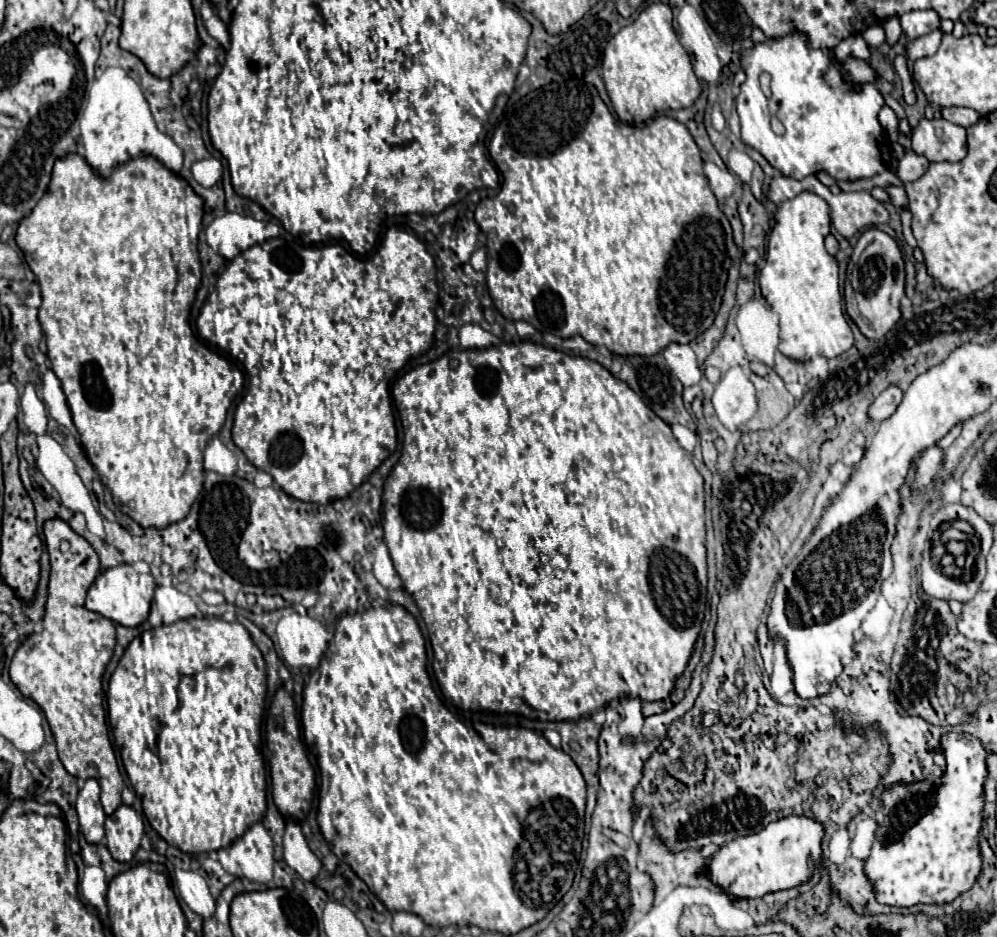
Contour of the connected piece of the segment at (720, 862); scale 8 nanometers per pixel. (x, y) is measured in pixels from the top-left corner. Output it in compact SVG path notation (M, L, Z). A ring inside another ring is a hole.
M792 815L778 819L766 825L760 833L738 837L720 847L708 859L710 877L738 899L762 897L766 893L798 887L810 879L810 863L814 861L816 865L822 857L822 837L824 827L812 817Z

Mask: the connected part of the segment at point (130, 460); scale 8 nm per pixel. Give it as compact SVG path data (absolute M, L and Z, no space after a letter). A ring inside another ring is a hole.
M66 155L54 165L52 181L48 185L48 191L38 201L38 205L32 209L28 217L20 221L16 243L24 253L26 263L30 265L32 273L36 275L36 281L42 289L42 305L40 305L40 325L46 335L48 343L48 359L52 365L52 371L62 383L62 389L68 397L68 405L72 411L74 425L80 433L82 447L98 471L104 487L112 493L114 505L132 517L142 527L154 527L164 529L172 523L182 521L192 503L196 501L198 493L202 491L204 483L204 467L202 467L202 453L206 443L218 435L218 431L224 425L226 411L236 395L234 389L233 366L220 355L212 353L208 347L204 347L192 333L188 317L190 307L196 297L200 279L202 279L202 265L198 257L198 233L202 225L204 215L204 201L190 189L190 185L164 165L160 165L152 157L140 157L132 159L120 167L114 169L112 177L98 177L90 169L90 165L80 155Z

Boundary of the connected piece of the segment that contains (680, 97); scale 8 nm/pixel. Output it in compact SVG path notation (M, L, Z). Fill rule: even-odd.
M650 3L634 23L612 37L604 51L602 77L616 115L630 125L646 123L656 111L692 107L702 93L690 57L674 31L672 11L664 3Z

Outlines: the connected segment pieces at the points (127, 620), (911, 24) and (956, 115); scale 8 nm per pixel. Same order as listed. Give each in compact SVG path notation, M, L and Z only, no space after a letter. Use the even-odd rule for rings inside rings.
M118 565L116 569L106 569L96 577L96 581L92 583L92 587L88 591L86 607L118 625L138 627L140 623L144 623L148 619L154 589L156 589L156 581L150 573L142 575L142 573L136 573L132 569L132 565Z
M916 9L900 15L900 25L908 39L916 39L940 27L940 15L934 9Z
M946 107L946 109L942 109L942 117L954 125L970 127L980 119L980 113L974 109L968 109L968 107Z

